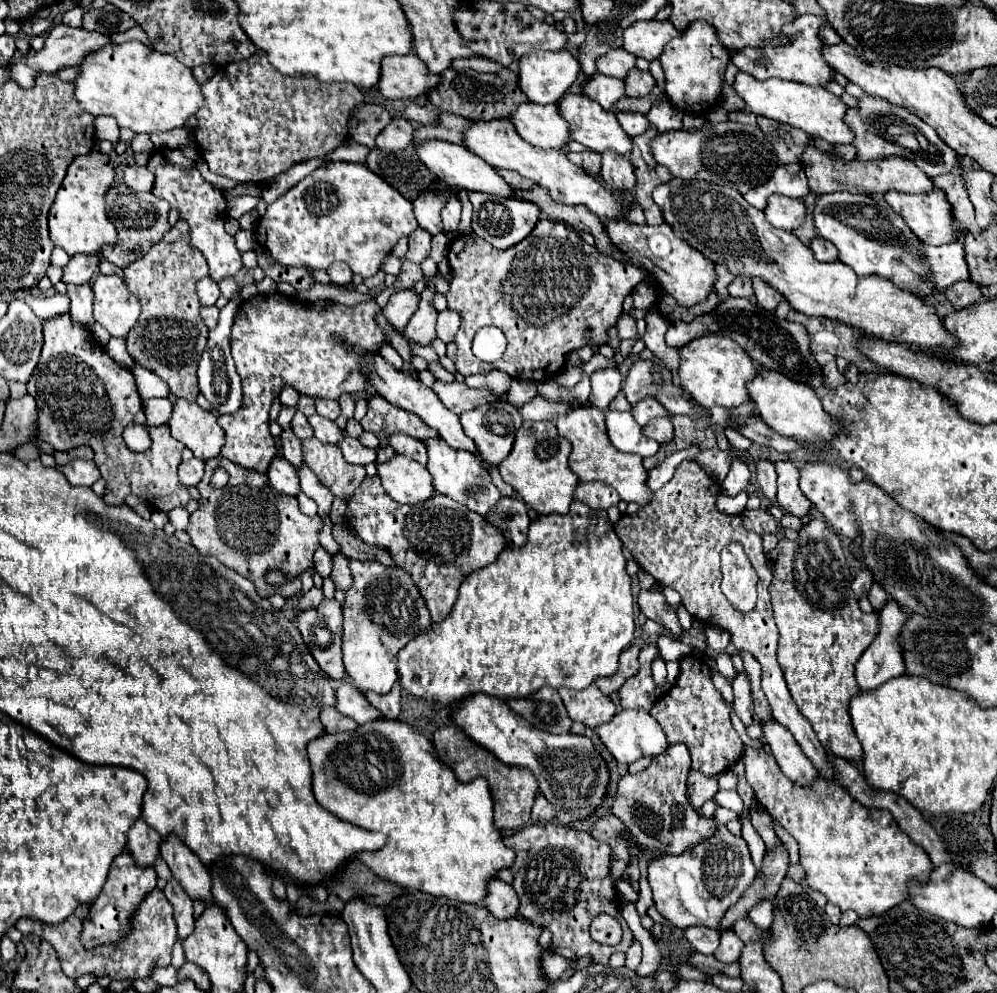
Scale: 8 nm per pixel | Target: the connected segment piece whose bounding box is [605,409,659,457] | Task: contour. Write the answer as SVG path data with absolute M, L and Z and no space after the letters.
M607 409L605 423L607 423L607 435L619 451L637 453L641 457L651 457L659 451L659 443L647 439L641 433L641 425L637 425L627 411L621 413L621 411Z

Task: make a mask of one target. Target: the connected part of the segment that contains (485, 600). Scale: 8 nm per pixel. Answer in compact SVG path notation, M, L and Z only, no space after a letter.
M573 501L571 511L565 515L539 515L535 521L531 521L529 527L529 539L521 549L503 549L497 561L491 565L473 571L465 577L465 581L459 587L459 597L451 609L451 613L441 621L433 623L429 629L423 629L413 641L407 643L405 649L399 651L399 675L401 675L401 687L417 697L425 697L429 701L439 701L449 707L453 707L457 701L461 701L467 695L473 693L487 693L495 695L499 699L509 697L527 697L535 693L539 687L549 685L553 689L569 687L569 689L585 689L593 683L595 677L601 675L613 675L617 671L617 659L623 649L629 647L633 633L635 633L635 617L633 617L633 595L631 595L631 577L625 571L627 559L623 555L623 543L617 537L613 525L609 523L609 517L603 509L591 509L583 501Z

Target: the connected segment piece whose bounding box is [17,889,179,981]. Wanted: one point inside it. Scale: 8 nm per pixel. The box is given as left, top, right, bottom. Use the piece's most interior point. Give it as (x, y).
(148, 944)

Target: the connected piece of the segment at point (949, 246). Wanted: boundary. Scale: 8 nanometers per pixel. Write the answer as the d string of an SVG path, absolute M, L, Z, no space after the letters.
M945 243L939 247L923 245L925 257L931 263L931 281L939 291L949 285L969 279L969 269L965 263L965 251L961 243Z

